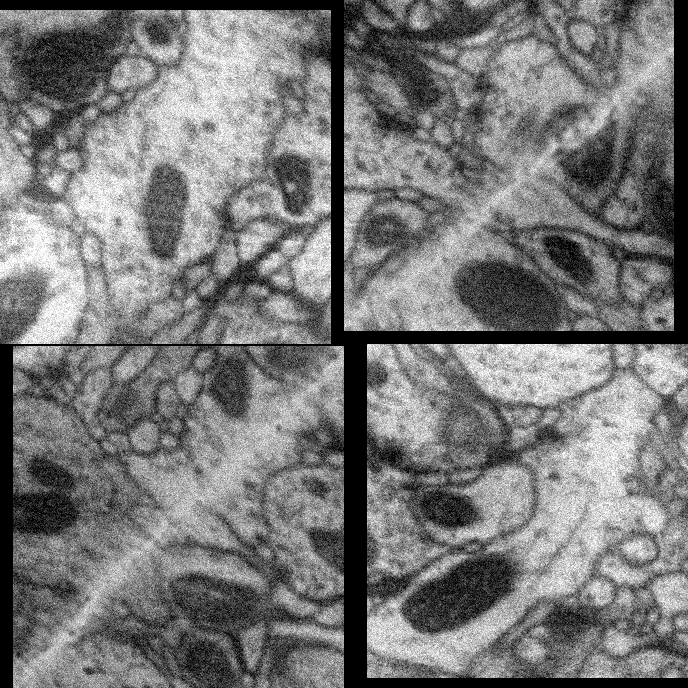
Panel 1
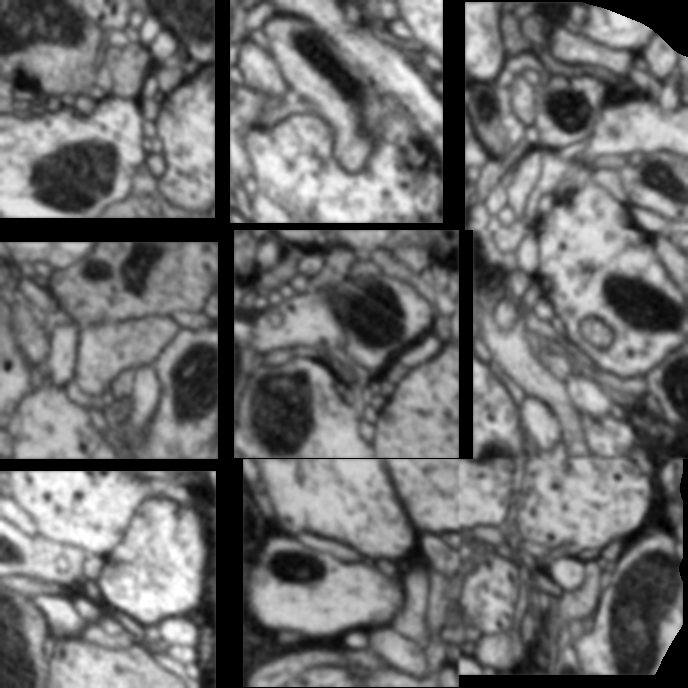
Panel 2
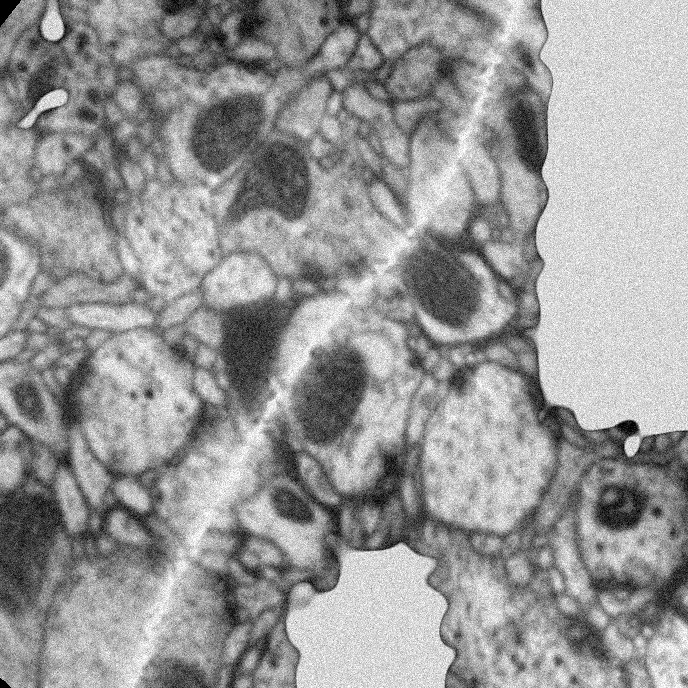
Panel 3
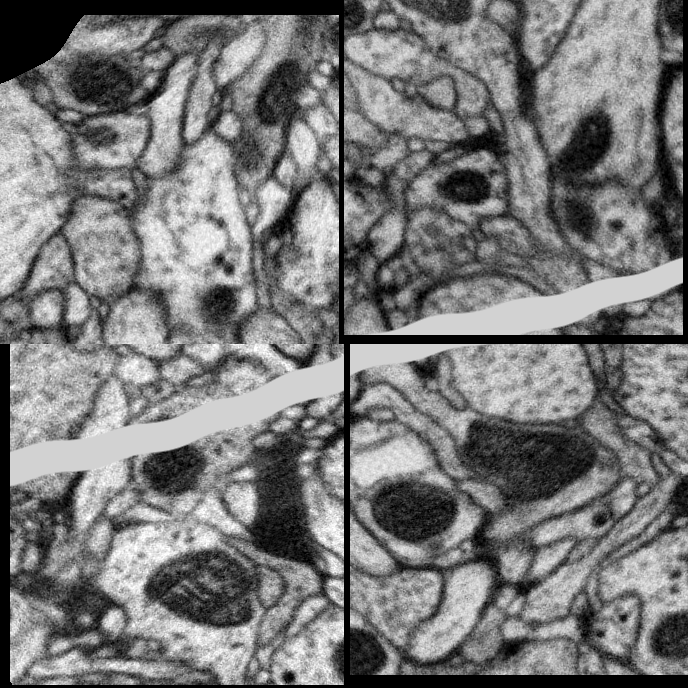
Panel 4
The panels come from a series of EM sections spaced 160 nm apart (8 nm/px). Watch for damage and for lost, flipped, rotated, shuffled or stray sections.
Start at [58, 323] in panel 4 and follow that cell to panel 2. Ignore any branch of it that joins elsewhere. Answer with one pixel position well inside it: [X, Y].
[54, 172]

